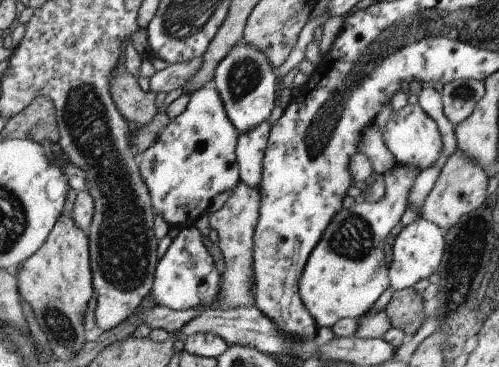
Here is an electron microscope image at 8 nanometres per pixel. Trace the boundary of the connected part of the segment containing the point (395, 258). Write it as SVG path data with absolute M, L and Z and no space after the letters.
M419 216L399 228L391 247L388 249L388 286L393 291L411 288L421 278L436 272L443 252L444 232L432 222Z

